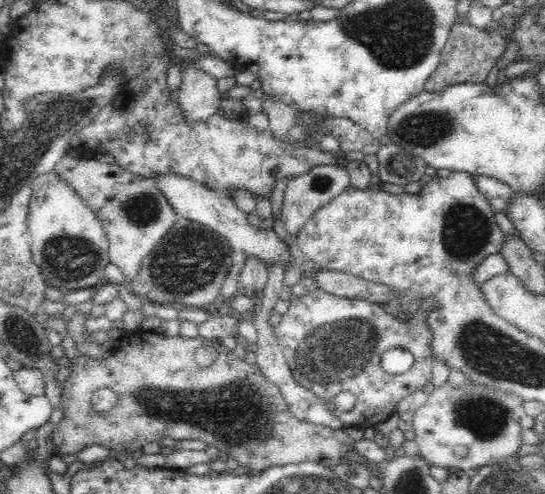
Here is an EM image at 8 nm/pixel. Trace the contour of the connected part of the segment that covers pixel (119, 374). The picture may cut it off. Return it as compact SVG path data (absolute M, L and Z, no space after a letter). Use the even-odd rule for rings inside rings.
M139 331L116 341L113 352L106 358L92 359L77 354L73 359L69 359L67 367L70 372L61 386L62 396L59 404L63 416L49 434L55 450L59 454L74 454L86 446L105 445L107 449L133 453L146 444L159 444L162 438L171 436L178 443L185 439L201 440L212 452L229 452L233 465L247 466L255 473L270 466L300 462L321 463L324 467L332 469L346 461L344 455L353 450L354 441L345 435L343 428L332 429L299 420L289 411L279 387L269 382L256 364L247 363L245 358L239 359L234 351L230 352L220 344L220 357L213 367L204 369L197 365L193 353L199 346L208 343L209 340L200 336L184 338L181 335L172 337L171 334L162 334L160 331ZM99 387L111 387L117 394L117 407L107 414L98 413L92 408L91 400Z

